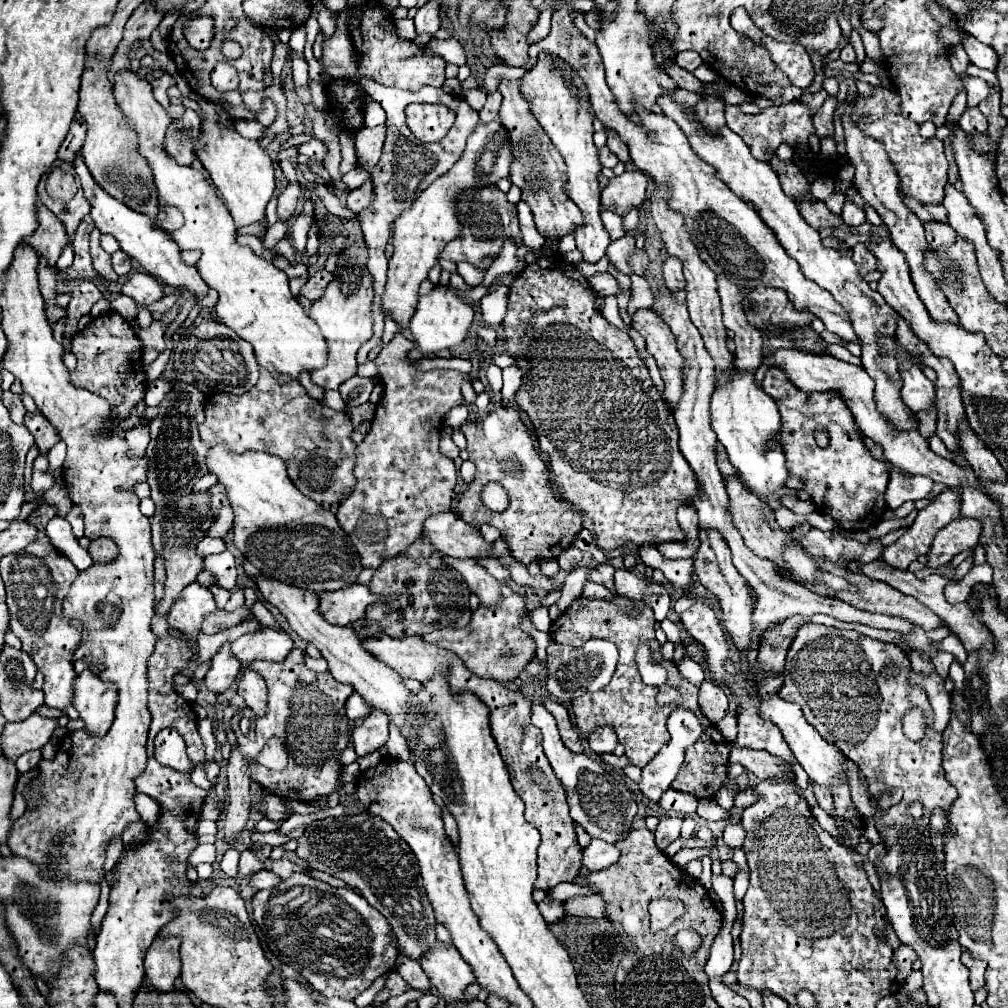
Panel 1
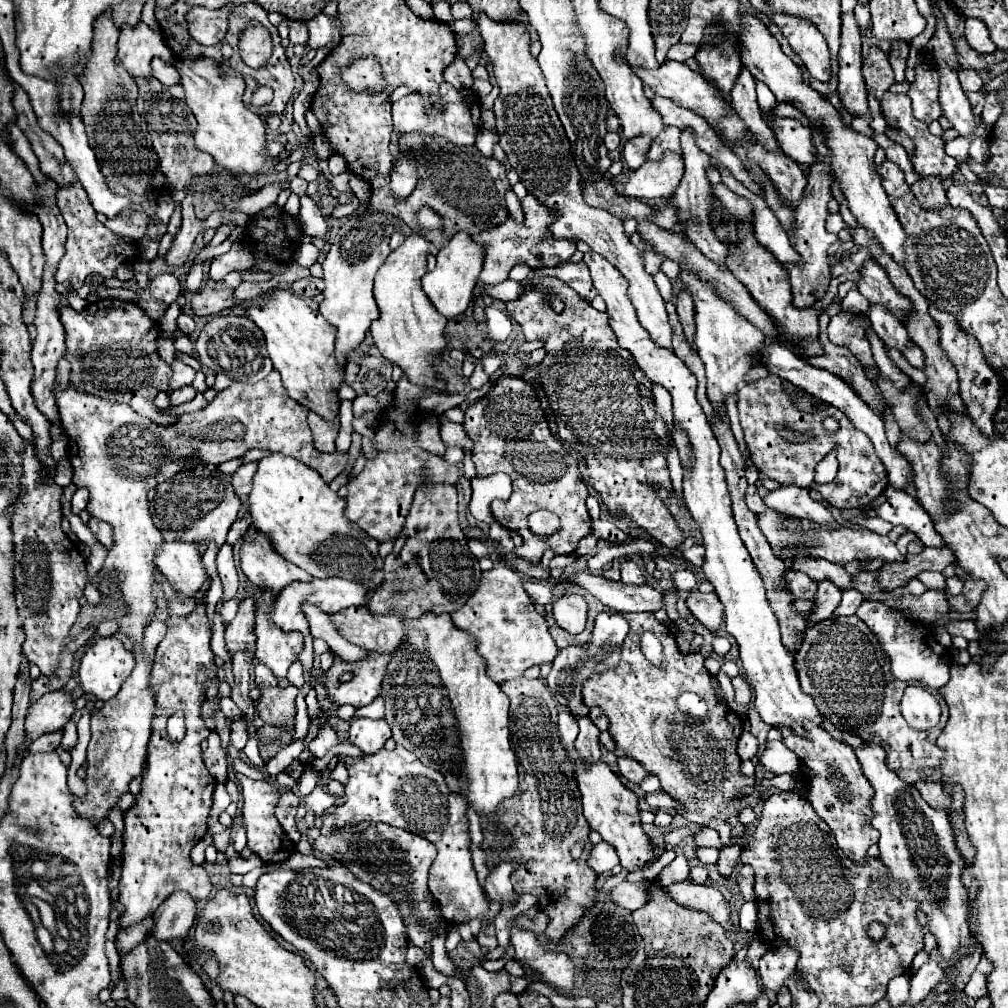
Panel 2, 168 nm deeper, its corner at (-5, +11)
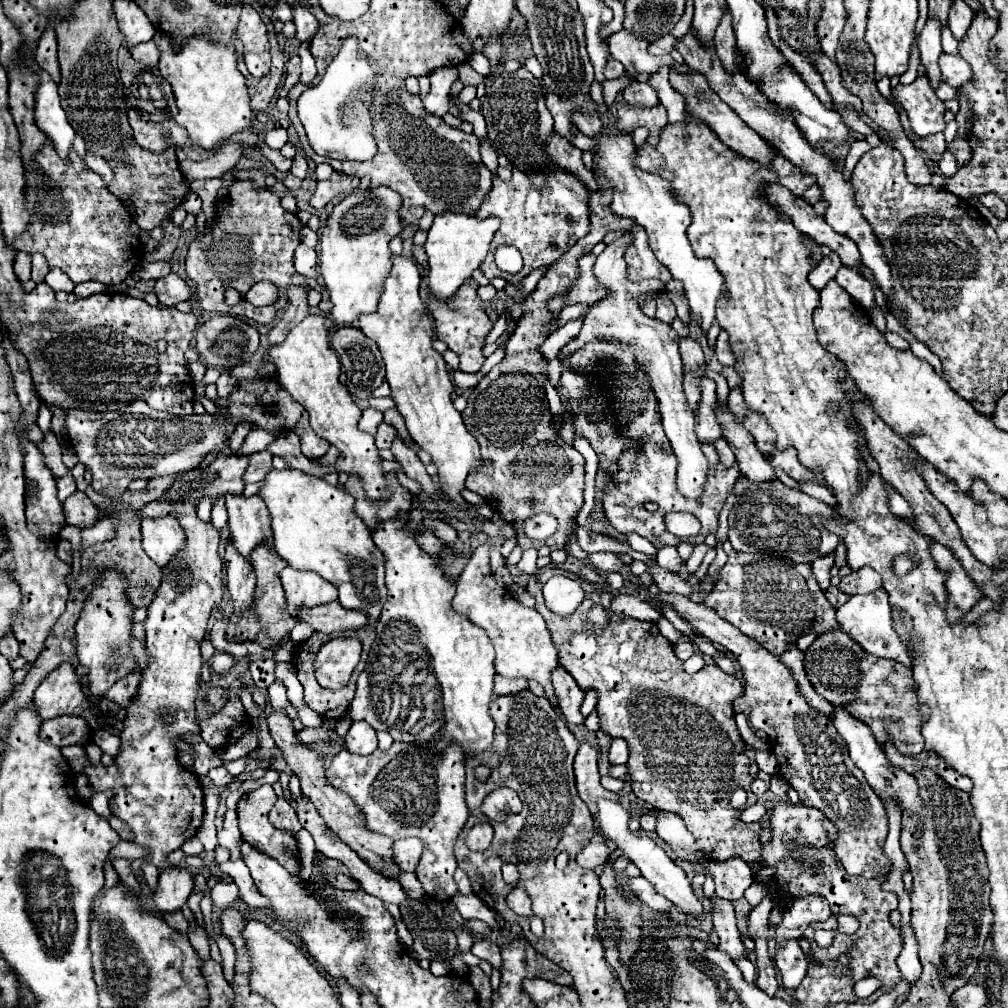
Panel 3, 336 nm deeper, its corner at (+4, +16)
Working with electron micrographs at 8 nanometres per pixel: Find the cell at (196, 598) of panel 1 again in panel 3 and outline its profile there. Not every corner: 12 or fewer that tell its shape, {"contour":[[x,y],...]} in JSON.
{"contour":[[174,516],[142,520],[142,548],[168,564],[184,548]]}

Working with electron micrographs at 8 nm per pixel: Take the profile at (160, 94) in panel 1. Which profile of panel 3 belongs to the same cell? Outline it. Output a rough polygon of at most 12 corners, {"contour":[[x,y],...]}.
{"contour":[[152,40],[132,46],[132,58],[144,66],[158,66],[158,48]]}

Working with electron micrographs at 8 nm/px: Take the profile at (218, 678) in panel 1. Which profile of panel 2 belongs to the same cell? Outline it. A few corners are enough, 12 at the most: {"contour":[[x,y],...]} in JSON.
{"contour":[[243,599],[225,627],[229,655],[253,653],[255,601]]}

